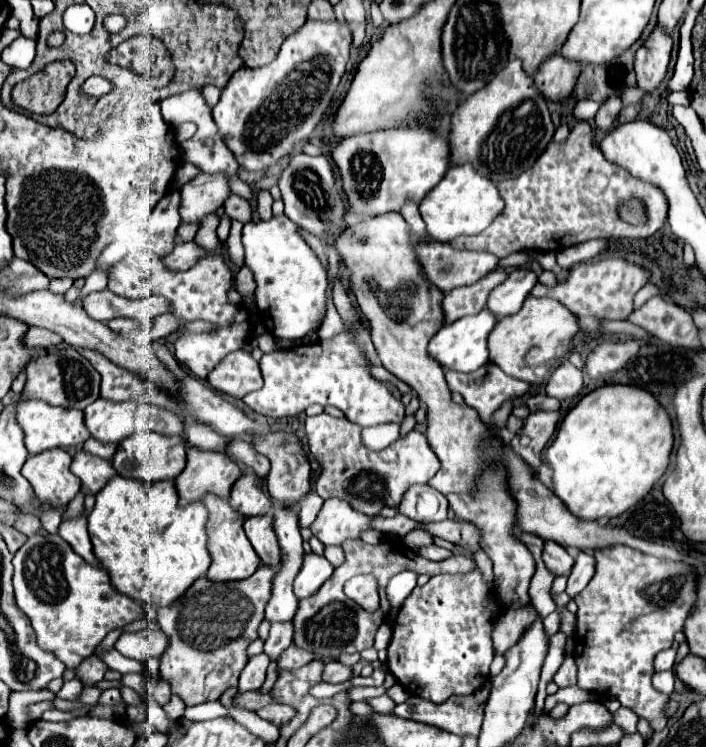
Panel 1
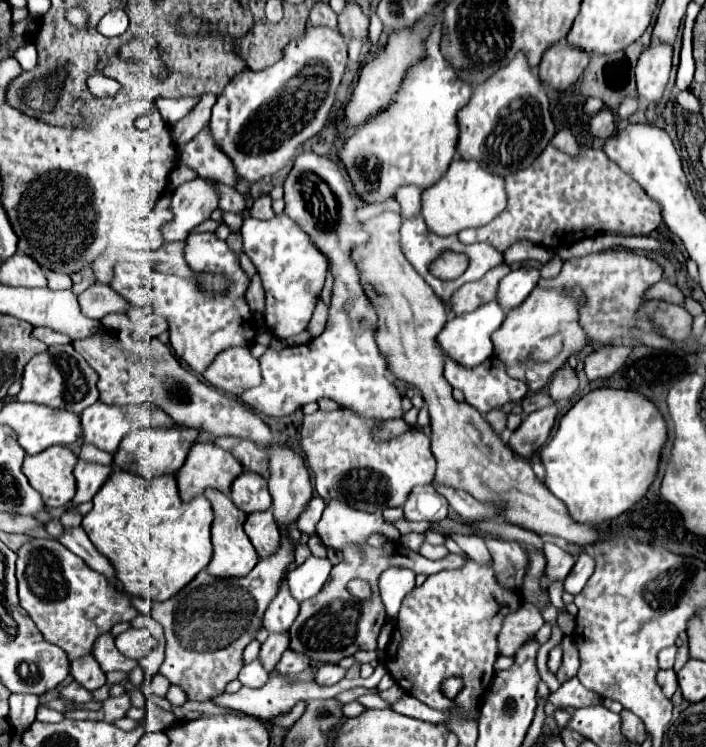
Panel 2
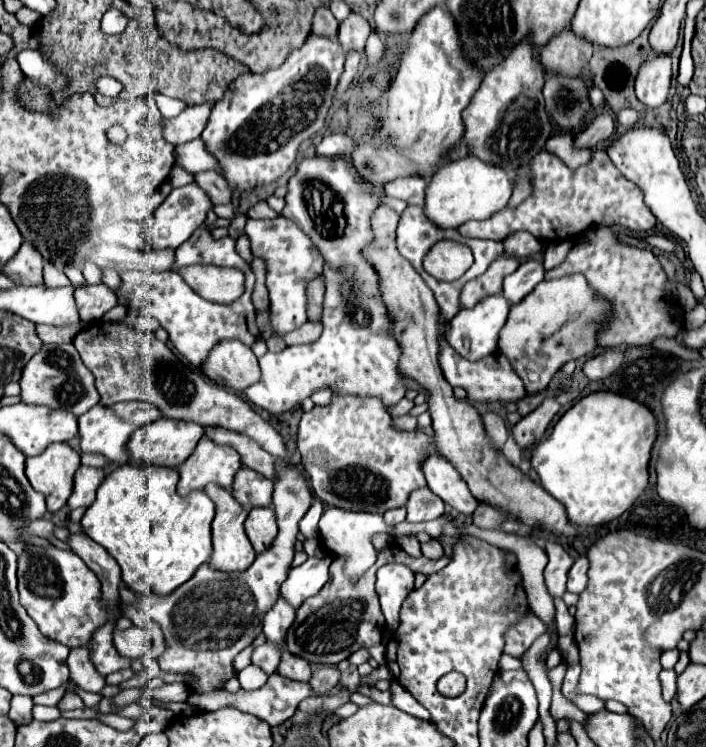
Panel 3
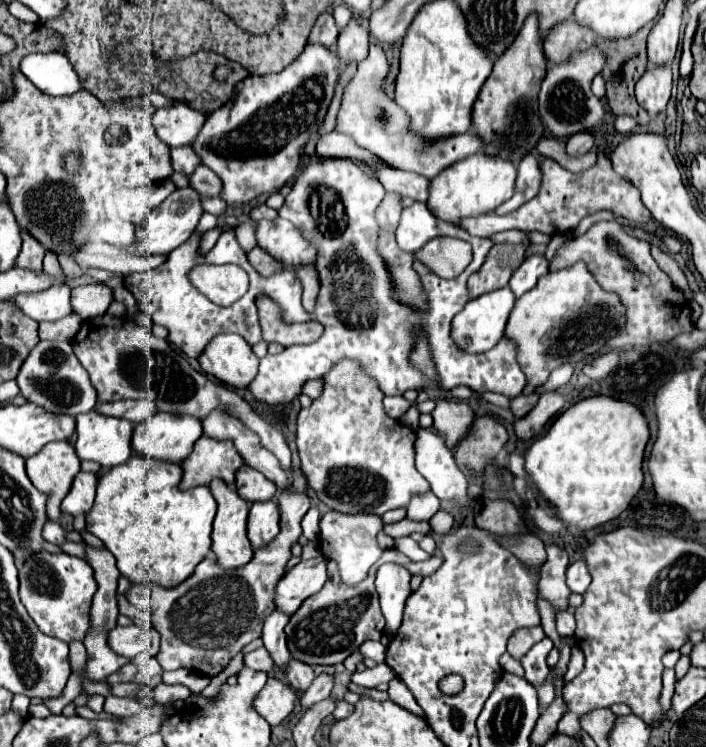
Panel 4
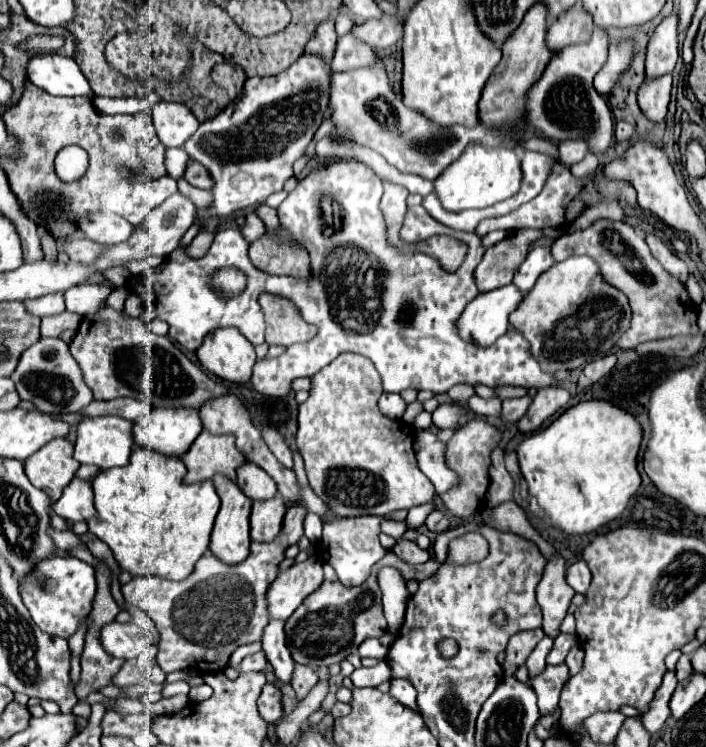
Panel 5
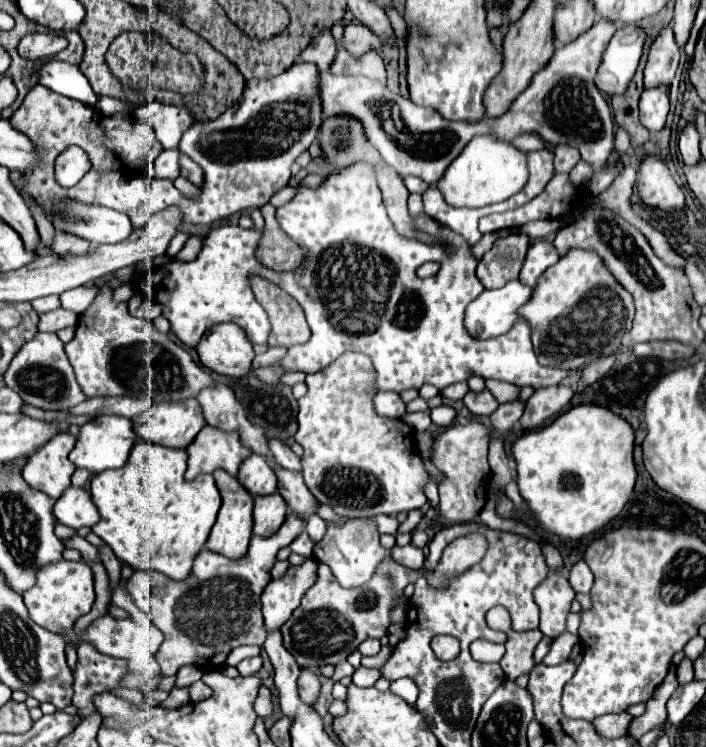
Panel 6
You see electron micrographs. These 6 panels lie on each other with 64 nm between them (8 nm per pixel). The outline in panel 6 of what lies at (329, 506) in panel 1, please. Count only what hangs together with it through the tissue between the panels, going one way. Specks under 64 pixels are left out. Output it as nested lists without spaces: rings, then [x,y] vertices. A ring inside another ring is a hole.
[[[358,518],[358,520],[348,520],[344,524],[332,524],[326,536],[314,544],[314,556],[316,560],[330,566],[332,574],[344,588],[356,588],[356,586],[366,584],[372,578],[372,574],[376,572],[378,564],[384,558],[392,556],[392,550],[386,550],[380,546],[378,536],[380,534],[372,520]]]

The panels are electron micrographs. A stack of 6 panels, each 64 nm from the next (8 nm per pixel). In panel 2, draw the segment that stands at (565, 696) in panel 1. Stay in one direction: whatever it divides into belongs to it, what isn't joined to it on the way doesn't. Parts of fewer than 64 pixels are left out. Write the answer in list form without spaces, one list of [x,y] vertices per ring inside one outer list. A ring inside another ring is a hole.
[[[574,676],[574,678],[566,680],[556,692],[550,694],[548,704],[546,704],[546,714],[552,716],[558,706],[582,708],[582,706],[600,706],[600,704],[602,704],[602,698],[596,696],[594,692],[584,690],[578,676]]]

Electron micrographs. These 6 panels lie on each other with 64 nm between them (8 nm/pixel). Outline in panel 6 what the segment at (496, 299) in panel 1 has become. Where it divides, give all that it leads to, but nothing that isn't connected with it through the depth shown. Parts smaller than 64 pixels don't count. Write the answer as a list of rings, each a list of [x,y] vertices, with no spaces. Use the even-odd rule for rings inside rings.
[[[538,240],[538,242],[534,242],[530,246],[518,278],[524,280],[524,284],[528,284],[528,286],[534,288],[536,282],[538,282],[538,278],[542,276],[542,272],[546,268],[554,266],[558,260],[560,260],[560,256],[558,256],[556,246],[552,242],[548,242],[548,240]]]

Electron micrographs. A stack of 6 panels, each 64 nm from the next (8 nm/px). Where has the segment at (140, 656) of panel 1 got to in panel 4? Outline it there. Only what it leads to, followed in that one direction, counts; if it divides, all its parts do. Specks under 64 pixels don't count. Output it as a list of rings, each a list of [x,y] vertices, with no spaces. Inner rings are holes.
[[[136,624],[130,626],[116,626],[108,632],[108,646],[124,658],[134,658],[140,652],[148,650],[150,636]]]

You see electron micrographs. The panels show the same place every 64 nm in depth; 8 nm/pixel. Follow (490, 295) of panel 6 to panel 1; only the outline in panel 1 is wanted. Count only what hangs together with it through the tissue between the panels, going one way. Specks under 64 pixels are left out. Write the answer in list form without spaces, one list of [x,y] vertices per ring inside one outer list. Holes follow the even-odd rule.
[[[484,308],[474,316],[464,316],[454,324],[442,326],[440,332],[430,340],[428,350],[446,368],[456,368],[458,372],[474,372],[476,368],[488,362],[488,334],[496,326],[496,322],[498,322],[498,316],[492,314],[488,308]]]

